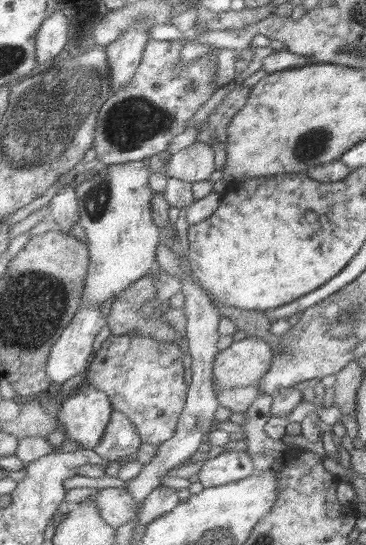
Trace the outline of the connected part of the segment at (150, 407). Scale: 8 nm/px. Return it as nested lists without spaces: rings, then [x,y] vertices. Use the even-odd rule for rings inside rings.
[[[111,333],[102,343],[102,347],[99,349],[93,359],[93,362],[89,366],[86,383],[94,385],[96,389],[100,389],[100,391],[104,391],[106,395],[110,396],[113,409],[124,413],[128,419],[133,422],[133,425],[136,427],[136,430],[138,430],[138,433],[140,433],[143,439],[143,443],[151,443],[152,445],[161,446],[164,442],[172,439],[177,433],[179,420],[181,419],[182,413],[185,411],[185,406],[187,405],[187,399],[189,397],[189,389],[191,386],[191,383],[186,383],[186,379],[184,379],[184,373],[186,373],[186,369],[184,368],[184,351],[180,349],[180,345],[181,343],[161,343],[161,341],[157,341],[152,337],[143,337],[142,335],[122,335],[119,337],[118,335]]]

